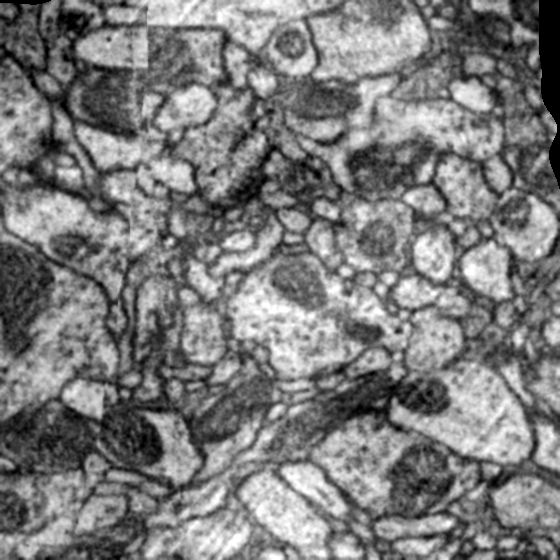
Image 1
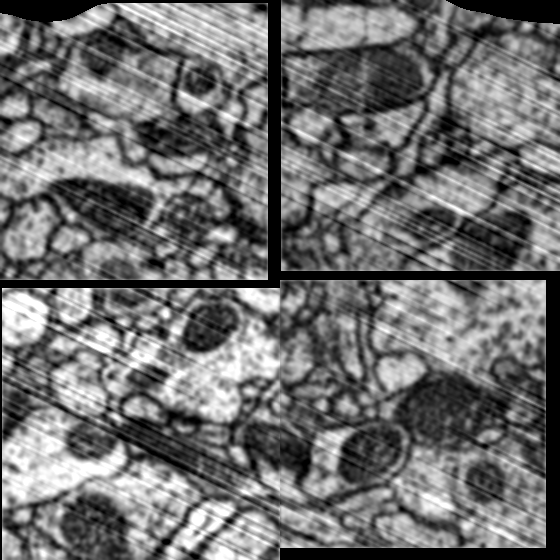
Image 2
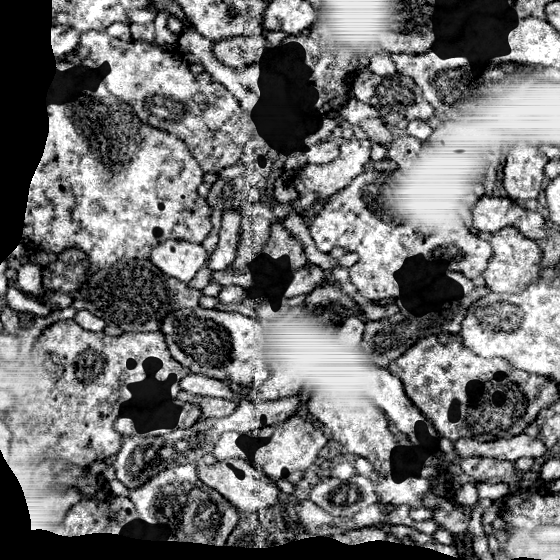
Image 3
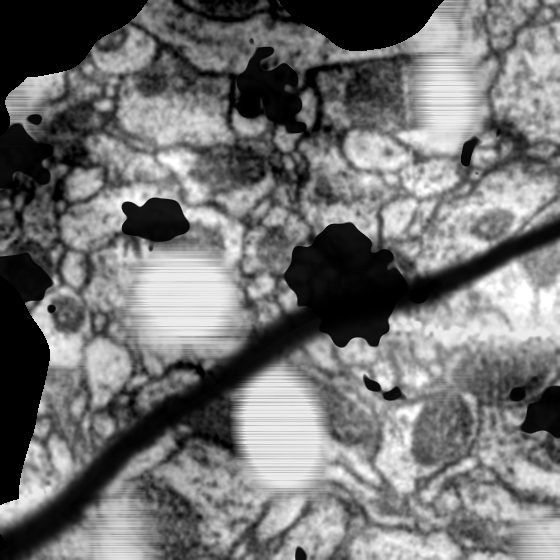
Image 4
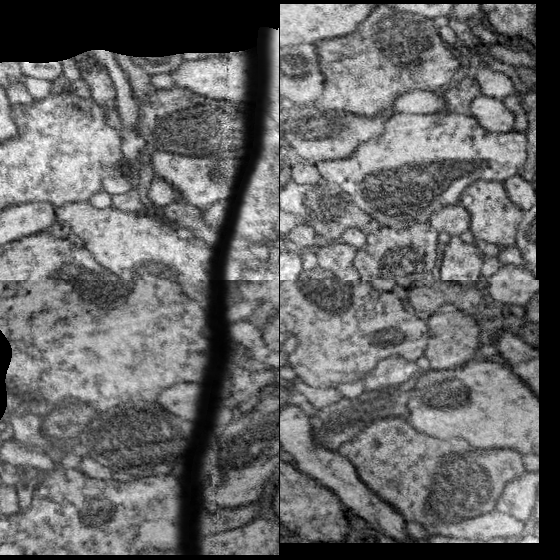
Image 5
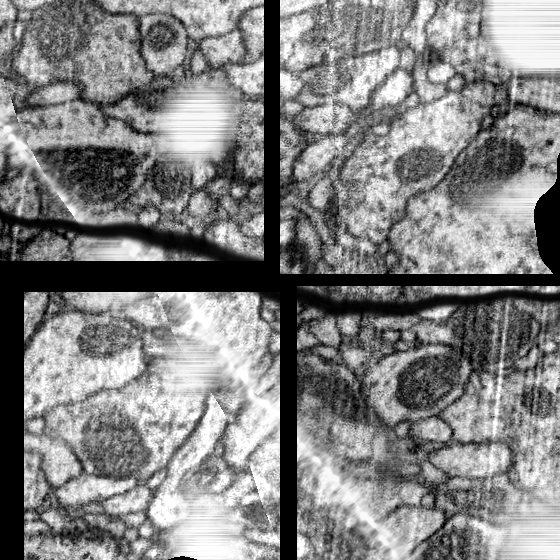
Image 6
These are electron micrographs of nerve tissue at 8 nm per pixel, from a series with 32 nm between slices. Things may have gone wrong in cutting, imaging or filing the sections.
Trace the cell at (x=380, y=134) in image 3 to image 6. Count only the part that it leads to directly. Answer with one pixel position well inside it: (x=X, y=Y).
(x=200, y=204)

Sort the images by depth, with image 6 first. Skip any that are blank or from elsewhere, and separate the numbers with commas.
6, 5, 3, 2, 1, 4

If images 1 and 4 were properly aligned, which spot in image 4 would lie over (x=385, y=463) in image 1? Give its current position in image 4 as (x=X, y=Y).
(x=199, y=503)

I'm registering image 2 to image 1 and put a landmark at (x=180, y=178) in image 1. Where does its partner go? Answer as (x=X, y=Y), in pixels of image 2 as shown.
(x=326, y=199)

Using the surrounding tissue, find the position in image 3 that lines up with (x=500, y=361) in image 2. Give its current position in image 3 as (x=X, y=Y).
(x=78, y=246)

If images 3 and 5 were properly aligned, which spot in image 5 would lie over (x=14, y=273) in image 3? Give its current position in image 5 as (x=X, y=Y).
(x=8, y=425)

